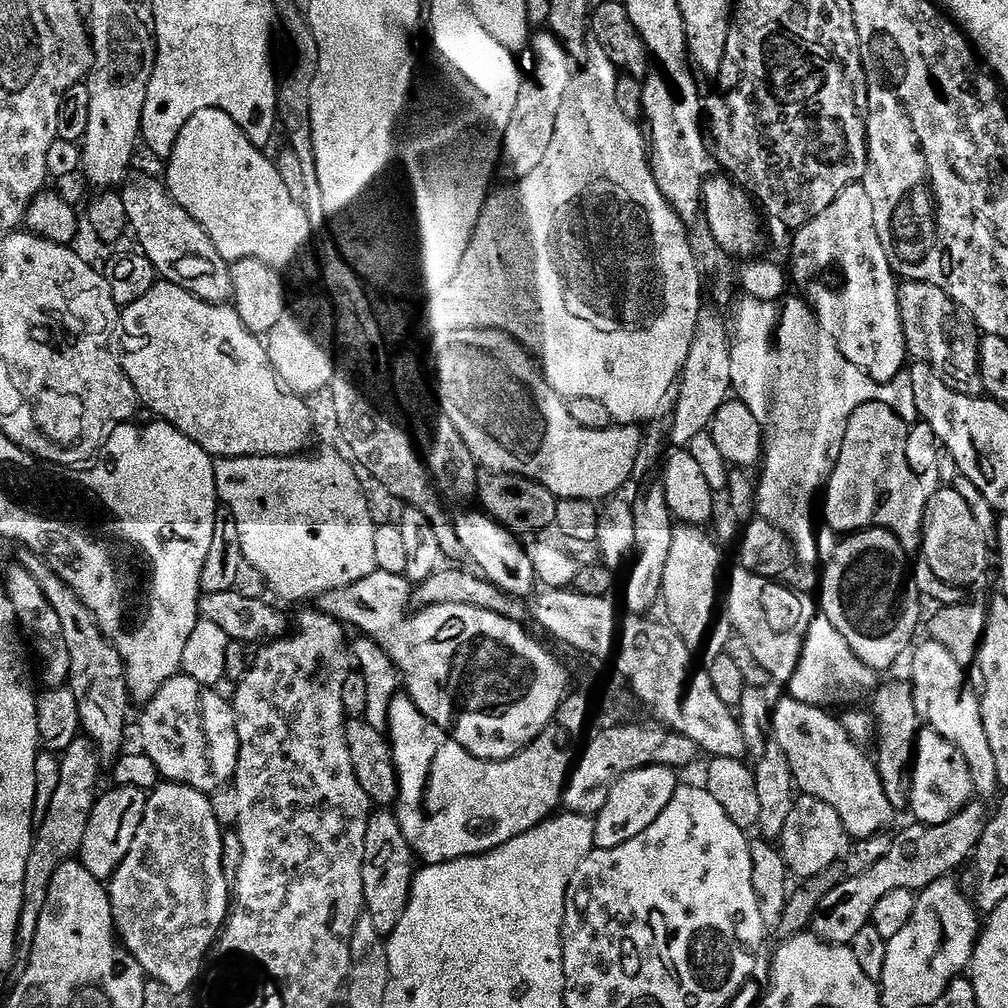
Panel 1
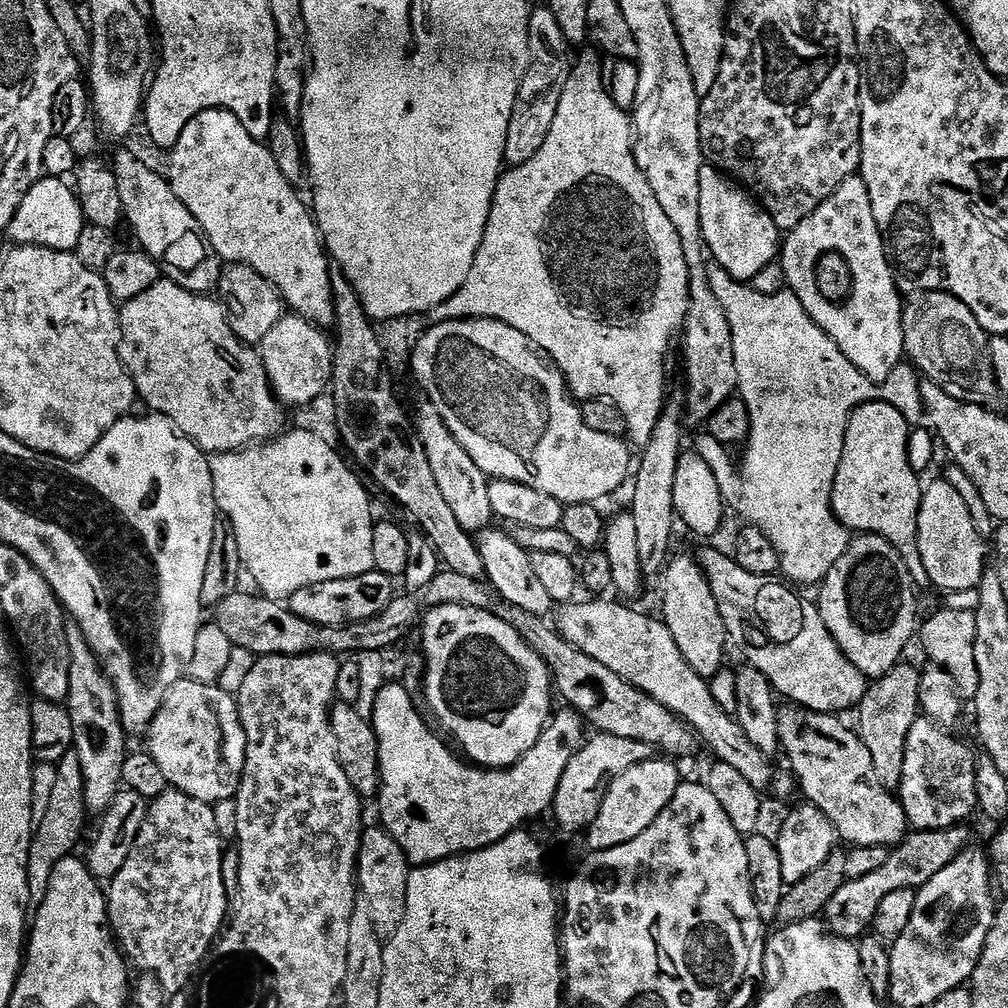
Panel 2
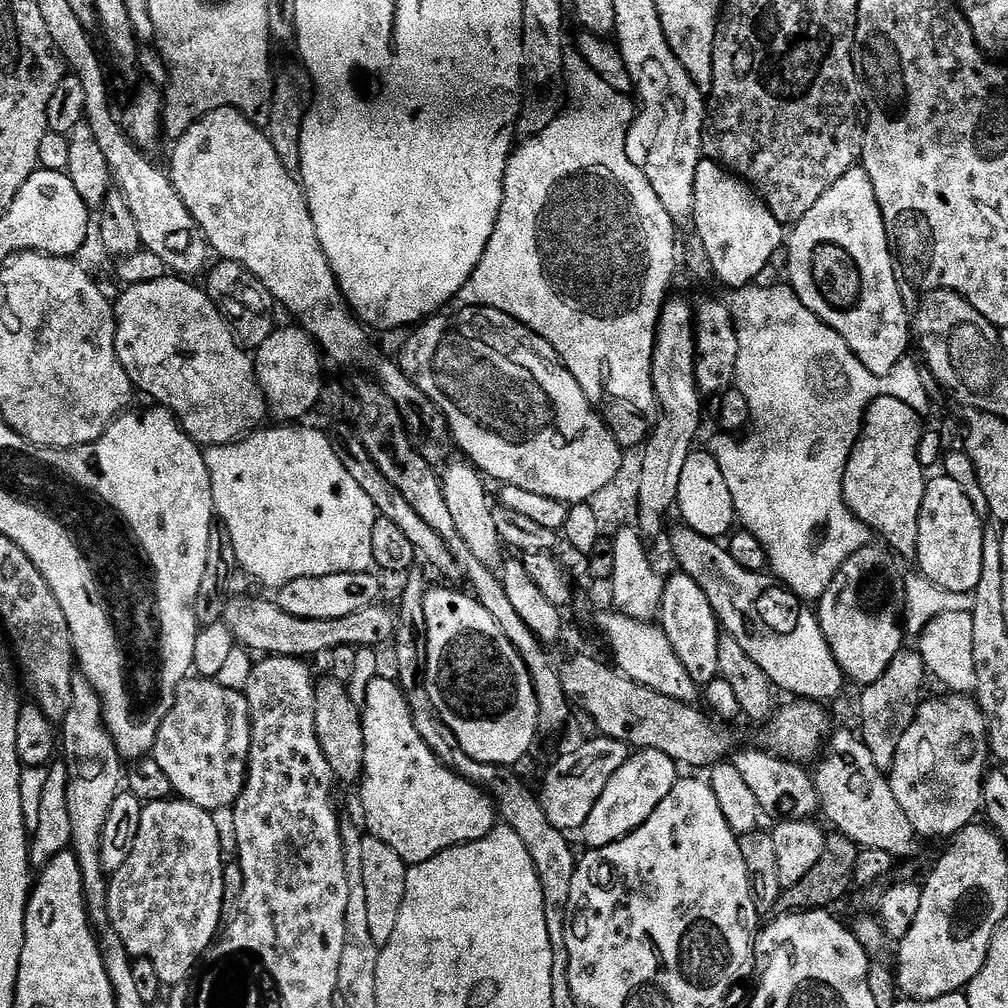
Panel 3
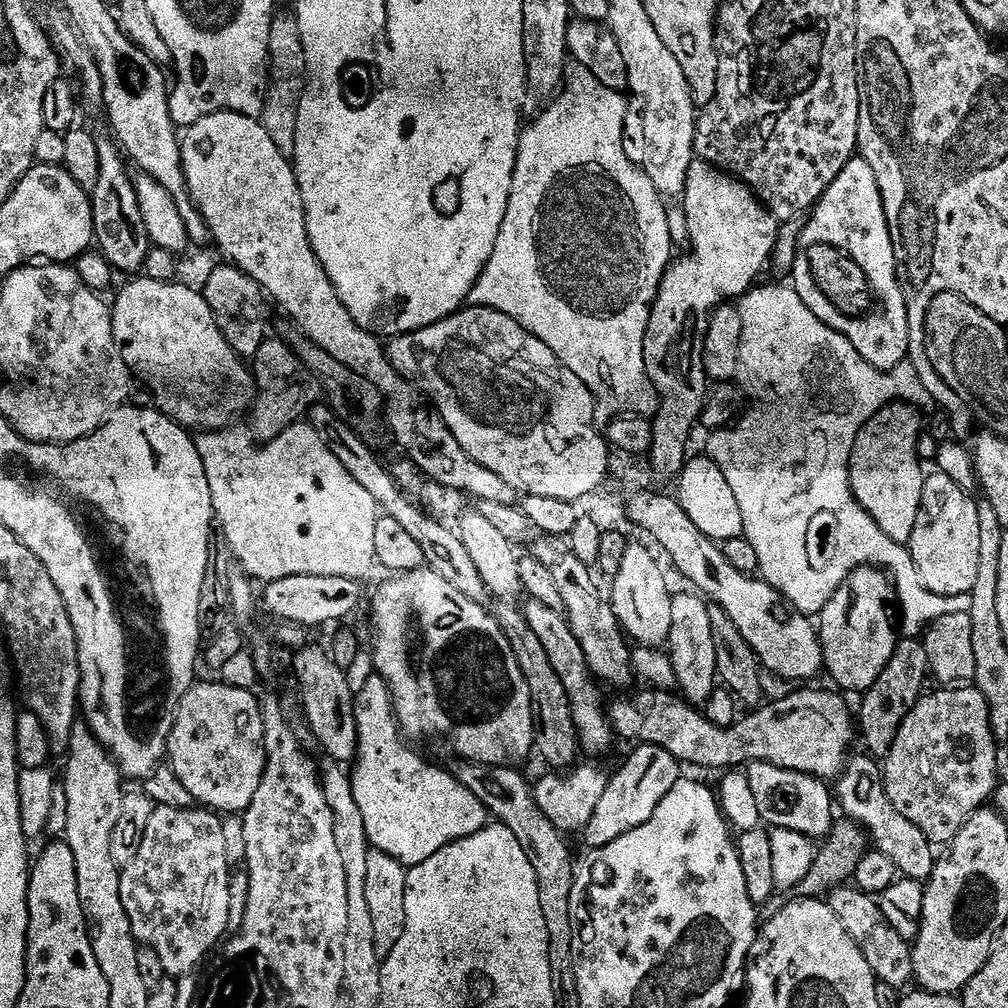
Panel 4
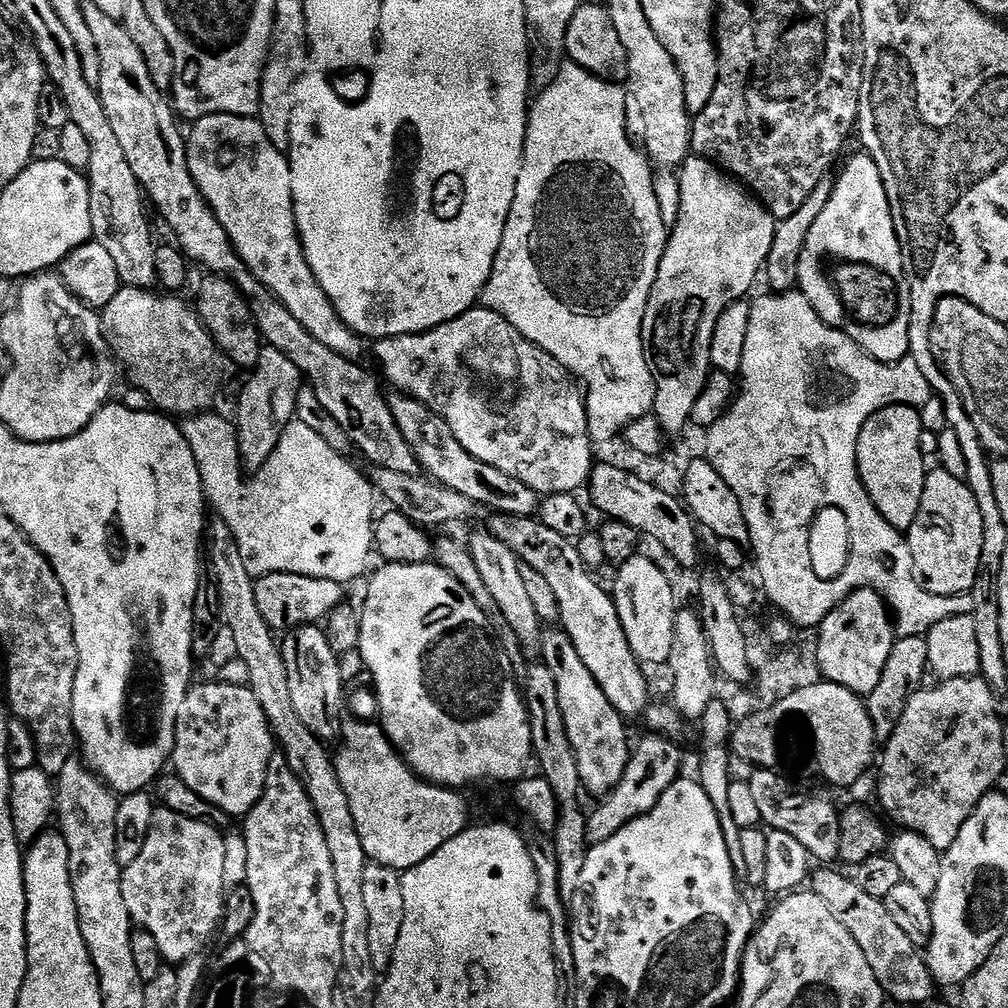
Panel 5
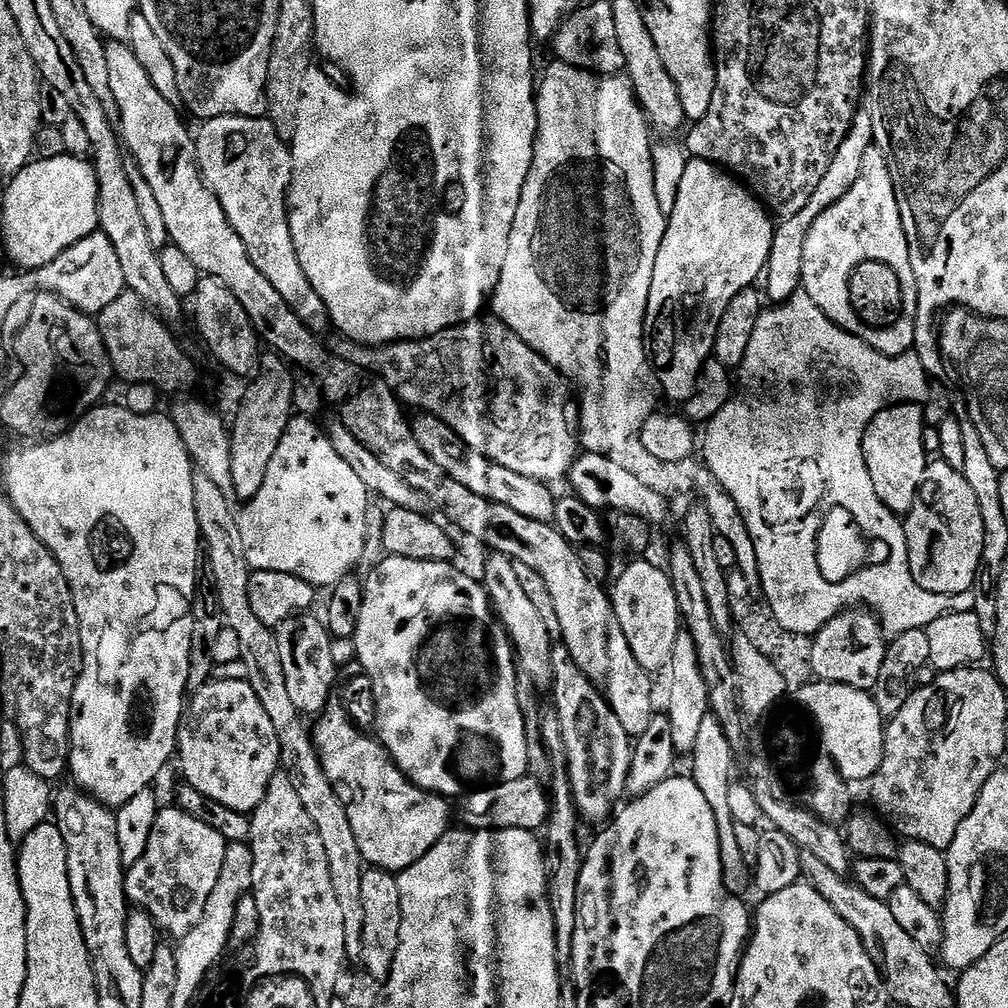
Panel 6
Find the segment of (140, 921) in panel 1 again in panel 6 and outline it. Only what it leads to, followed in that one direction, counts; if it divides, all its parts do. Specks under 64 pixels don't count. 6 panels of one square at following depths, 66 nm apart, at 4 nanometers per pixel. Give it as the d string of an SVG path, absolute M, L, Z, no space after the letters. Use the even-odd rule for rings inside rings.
M177 806L161 807L150 834L150 842L146 846L146 854L142 854L142 858L127 869L124 892L137 909L145 909L152 916L160 930L165 933L168 931L175 938L182 938L190 934L192 927L204 917L208 896L214 894L214 886L218 886L218 878L222 874L222 862L226 862L228 845L229 842L221 832L196 816Z

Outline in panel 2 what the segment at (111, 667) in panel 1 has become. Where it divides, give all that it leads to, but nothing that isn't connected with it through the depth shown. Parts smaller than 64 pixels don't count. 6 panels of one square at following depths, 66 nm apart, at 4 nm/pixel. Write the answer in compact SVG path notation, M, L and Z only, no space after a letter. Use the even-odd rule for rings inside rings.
M74 622L67 625L68 649L70 650L70 690L66 707L70 722L74 726L72 747L82 766L84 779L84 801L89 813L103 814L114 802L116 793L121 791L124 750L124 723L120 717L118 694L112 685L112 679L104 672L100 660L92 653L82 630Z

